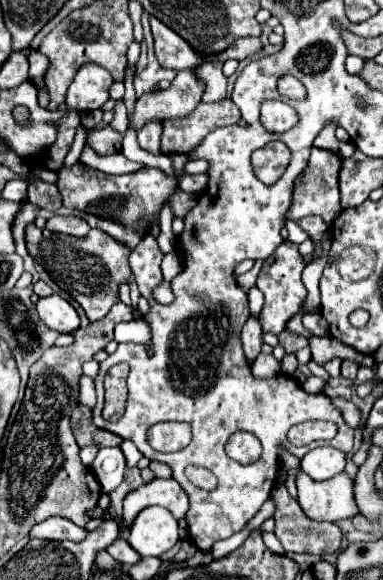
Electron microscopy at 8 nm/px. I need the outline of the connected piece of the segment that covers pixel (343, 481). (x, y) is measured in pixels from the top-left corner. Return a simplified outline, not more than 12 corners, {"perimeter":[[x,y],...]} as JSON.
{"perimeter":[[298,469],[300,507],[314,521],[360,515],[354,481],[312,481]]}

